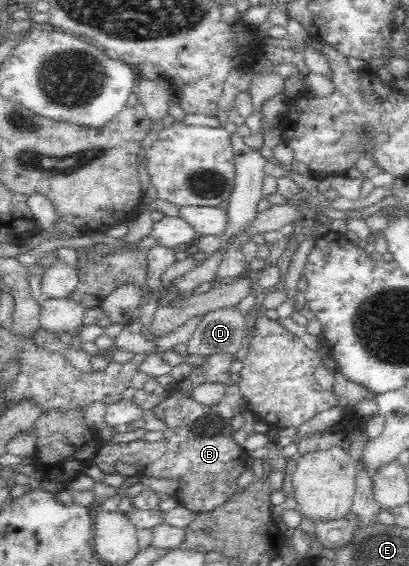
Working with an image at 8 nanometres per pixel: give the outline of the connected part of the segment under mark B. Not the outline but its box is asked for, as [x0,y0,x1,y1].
[94,354,249,512]

